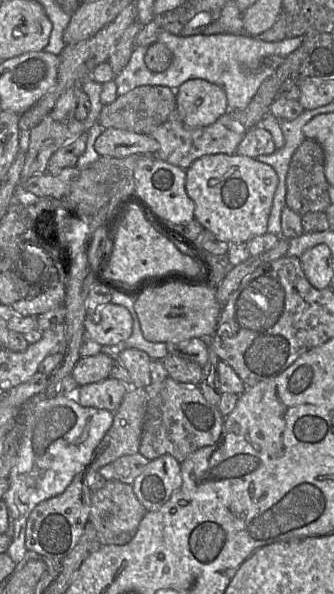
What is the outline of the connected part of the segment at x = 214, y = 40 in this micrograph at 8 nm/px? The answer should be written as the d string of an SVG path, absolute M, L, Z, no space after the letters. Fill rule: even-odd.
M162 31L158 41L164 44L173 54L173 61L164 72L152 72L145 64L148 46L136 46L128 64L114 78L118 96L143 85L166 86L176 90L190 79L205 79L223 88L227 95L228 111L245 109L260 85L271 75L276 65L264 65L264 59L269 57L285 58L303 43L303 37L284 38L279 42L265 42L248 34L222 33L192 36L177 36ZM246 68L253 71L248 72Z

